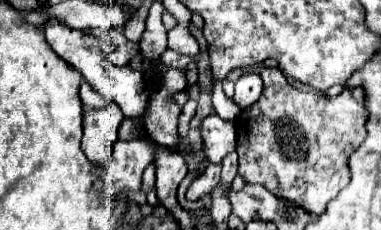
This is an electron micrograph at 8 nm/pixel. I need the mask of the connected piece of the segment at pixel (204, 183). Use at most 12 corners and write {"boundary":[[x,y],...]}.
{"boundary":[[209,164],[189,190],[187,200],[211,194],[219,184],[221,166]]}

